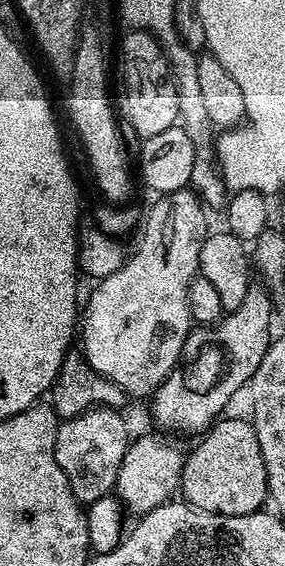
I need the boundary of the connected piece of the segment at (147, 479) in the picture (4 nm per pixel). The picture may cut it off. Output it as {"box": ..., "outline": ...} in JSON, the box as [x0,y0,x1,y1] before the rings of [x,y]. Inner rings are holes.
{"box":[115,433,186,516],"outline":[[[163,433],[158,434],[144,434],[140,439],[131,441],[123,457],[122,466],[119,469],[118,480],[116,481],[115,493],[121,502],[121,505],[134,516],[141,514],[149,514],[154,508],[163,506],[165,502],[169,501],[180,489],[180,477],[184,468],[184,460],[186,457],[185,451],[180,451],[180,446],[175,442],[175,437],[166,436],[170,438],[163,438]]]}

